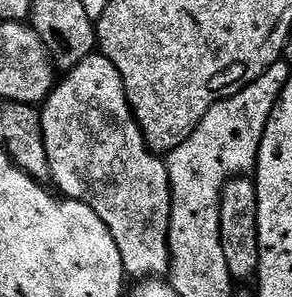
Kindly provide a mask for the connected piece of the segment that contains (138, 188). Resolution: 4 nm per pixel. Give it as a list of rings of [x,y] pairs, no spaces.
[[[92,54],[80,61],[51,89],[51,95],[47,97],[41,108],[39,127],[41,129],[45,165],[47,164],[48,170],[51,171],[52,182],[60,188],[58,191],[68,200],[76,200],[85,206],[89,206],[93,210],[93,214],[97,214],[97,218],[101,218],[101,222],[111,231],[111,238],[115,241],[115,251],[121,264],[123,260],[124,266],[135,275],[135,278],[146,277],[150,273],[147,271],[151,268],[151,248],[147,245],[147,223],[150,222],[151,215],[155,212],[155,184],[166,185],[168,183],[167,174],[164,169],[164,161],[143,143],[143,135],[130,114],[130,109],[127,106],[127,95],[123,92],[123,83],[113,64],[106,60],[102,54]]]

